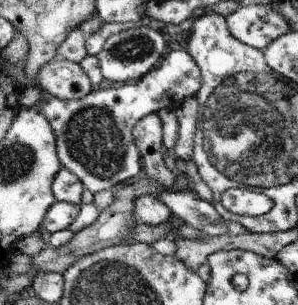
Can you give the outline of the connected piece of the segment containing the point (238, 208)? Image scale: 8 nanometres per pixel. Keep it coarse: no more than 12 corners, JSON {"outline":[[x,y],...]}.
{"outline":[[231,188],[221,196],[229,212],[261,216],[272,204],[252,189]]}

